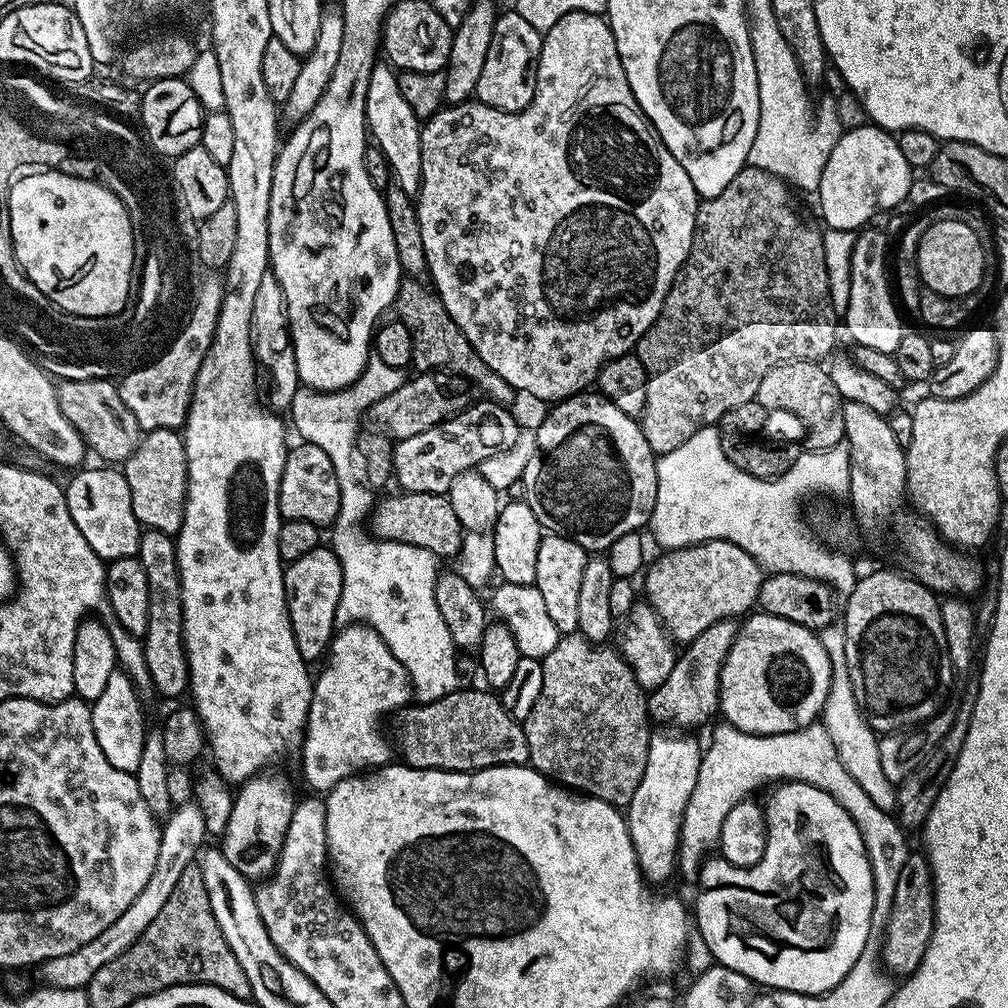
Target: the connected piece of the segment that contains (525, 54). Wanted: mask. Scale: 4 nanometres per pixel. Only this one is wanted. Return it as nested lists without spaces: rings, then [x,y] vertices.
[[[515,10],[501,11],[496,18],[490,50],[478,77],[475,99],[481,104],[503,112],[521,112],[530,106],[536,89],[536,67],[542,50],[542,33],[530,26]]]

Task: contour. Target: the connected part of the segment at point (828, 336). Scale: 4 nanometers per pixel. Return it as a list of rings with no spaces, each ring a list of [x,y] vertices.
[[[745,166],[738,174],[734,174],[734,182],[730,182],[730,186],[722,190],[722,194],[699,201],[690,254],[684,265],[680,267],[680,273],[674,278],[662,302],[662,310],[658,318],[654,318],[654,322],[646,330],[646,334],[642,334],[642,338],[634,349],[634,355],[639,358],[646,370],[646,406],[642,417],[642,427],[646,434],[646,442],[650,442],[653,452],[663,454],[670,450],[678,450],[678,446],[682,446],[686,438],[698,434],[700,428],[705,425],[719,425],[720,419],[730,410],[734,410],[734,406],[742,406],[746,402],[755,400],[758,386],[762,378],[766,378],[766,370],[784,364],[787,360],[820,362],[825,359],[823,356],[833,355],[832,347],[836,344],[838,315],[831,302],[830,278],[827,276],[826,253],[823,250],[824,232],[816,229],[812,224],[807,224],[796,213],[796,208],[792,205],[792,196],[788,190],[790,191],[789,185],[780,177],[766,170]]]

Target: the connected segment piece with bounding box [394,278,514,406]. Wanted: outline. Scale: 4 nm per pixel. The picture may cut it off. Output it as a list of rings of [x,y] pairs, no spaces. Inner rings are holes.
[[[401,279],[394,305],[394,316],[395,319],[403,322],[406,330],[410,330],[411,367],[413,369],[416,368],[420,372],[439,370],[459,376],[473,385],[476,383],[484,391],[481,393],[494,403],[511,405],[514,389],[502,378],[498,378],[498,374],[494,374],[494,370],[490,370],[490,366],[486,366],[486,362],[482,362],[482,358],[478,358],[478,354],[472,343],[466,338],[466,334],[462,334],[462,330],[454,322],[454,318],[450,318],[444,303],[423,279]]]

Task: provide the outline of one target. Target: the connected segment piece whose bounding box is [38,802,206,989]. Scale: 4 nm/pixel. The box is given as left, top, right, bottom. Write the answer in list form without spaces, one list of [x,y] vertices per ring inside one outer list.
[[[194,802],[179,805],[163,825],[160,833],[158,862],[154,864],[154,871],[150,874],[146,886],[142,888],[142,893],[138,894],[134,902],[106,930],[102,930],[97,938],[91,939],[85,946],[80,946],[72,954],[48,959],[39,965],[38,972],[43,978],[41,981],[49,987],[60,989],[87,987],[90,978],[97,970],[122,955],[141,936],[143,930],[146,930],[147,926],[154,922],[154,918],[158,916],[159,911],[170,898],[171,891],[177,886],[179,875],[183,870],[193,867],[194,861],[205,843],[203,840],[206,840],[206,833],[202,822],[202,810]]]

